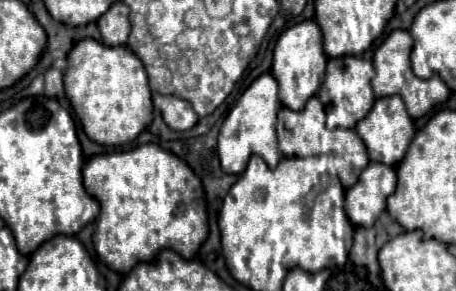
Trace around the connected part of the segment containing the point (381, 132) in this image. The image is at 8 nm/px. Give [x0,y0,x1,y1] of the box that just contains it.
[355,97,415,167]

